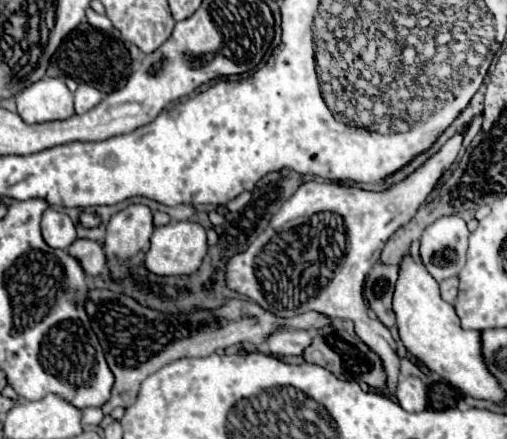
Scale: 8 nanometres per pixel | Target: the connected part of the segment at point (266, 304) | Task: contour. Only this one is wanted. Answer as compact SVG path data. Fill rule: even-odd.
M463 125L461 131L457 131L435 155L431 155L419 169L415 169L409 177L405 177L403 181L395 183L393 187L385 189L385 191L365 191L359 187L347 187L347 185L339 185L339 183L331 183L331 181L307 181L303 183L293 197L289 197L281 209L275 213L275 217L271 217L267 229L255 237L253 243L247 245L247 249L243 253L235 253L227 259L225 263L225 281L227 287L231 291L237 291L239 295L249 297L251 301L255 301L257 305L261 305L263 309L275 313L277 317L295 317L307 311L317 311L323 313L331 319L351 319L355 323L355 331L361 337L363 343L367 343L383 361L385 373L387 373L387 391L393 393L393 389L397 387L397 377L399 377L399 357L395 353L397 345L389 333L389 329L381 323L381 321L371 321L367 315L367 305L365 305L365 297L363 297L363 283L367 273L371 271L371 267L377 263L387 239L407 221L413 219L413 215L417 213L419 205L427 199L427 195L433 191L435 183L441 179L441 175L451 167L451 163L455 161L463 137L467 133L469 125ZM323 213L323 263L319 263L319 267L313 267L315 263L307 263L303 261L303 257L307 257L305 249L295 251L297 257L293 257L289 251L289 247L285 247L285 255L287 257L273 257L271 247L275 247L275 239L279 241L279 237L287 231L295 231L301 225L305 225L313 215Z

